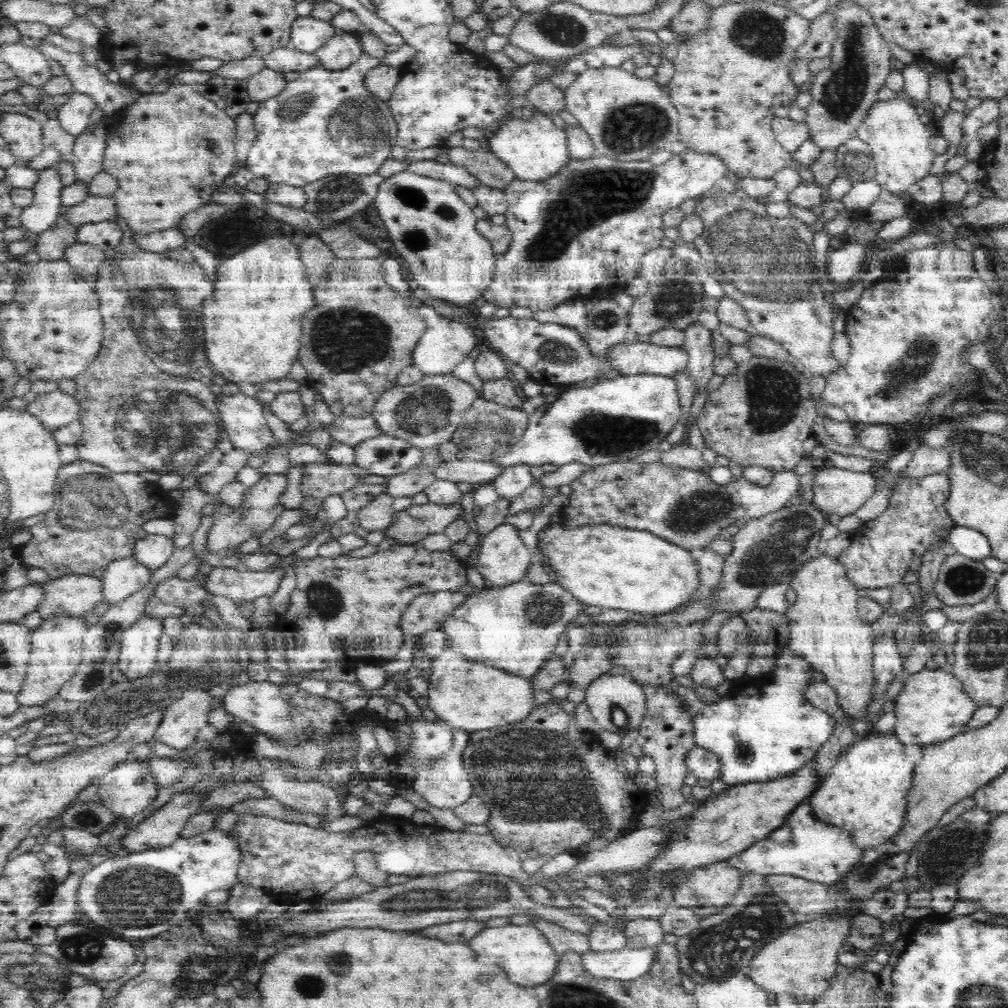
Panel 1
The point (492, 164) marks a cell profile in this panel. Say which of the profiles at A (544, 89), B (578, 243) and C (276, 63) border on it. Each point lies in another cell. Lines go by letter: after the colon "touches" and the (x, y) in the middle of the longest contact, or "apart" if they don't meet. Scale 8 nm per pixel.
A: apart
B: touches (508, 183)
C: apart

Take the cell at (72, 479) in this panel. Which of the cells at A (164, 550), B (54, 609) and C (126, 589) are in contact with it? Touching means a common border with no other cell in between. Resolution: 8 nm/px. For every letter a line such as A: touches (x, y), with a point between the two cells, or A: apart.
A: touches (134, 545)
B: touches (76, 574)
C: touches (113, 561)

